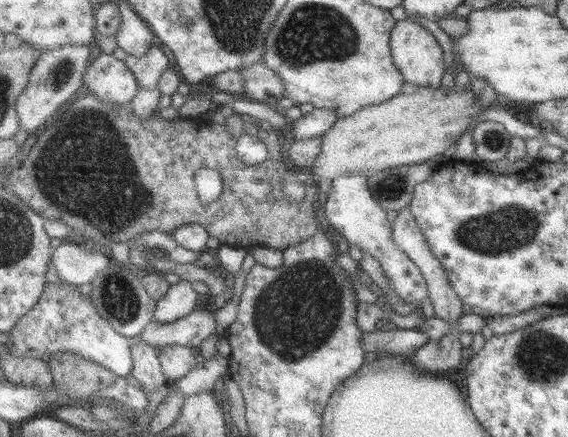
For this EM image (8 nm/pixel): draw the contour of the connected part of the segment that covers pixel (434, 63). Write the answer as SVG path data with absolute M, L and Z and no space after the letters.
M408 17L398 21L392 32L392 56L396 68L402 72L407 83L418 88L440 88L443 85L444 73L446 73L446 61L444 61L444 49L434 33L420 26Z

